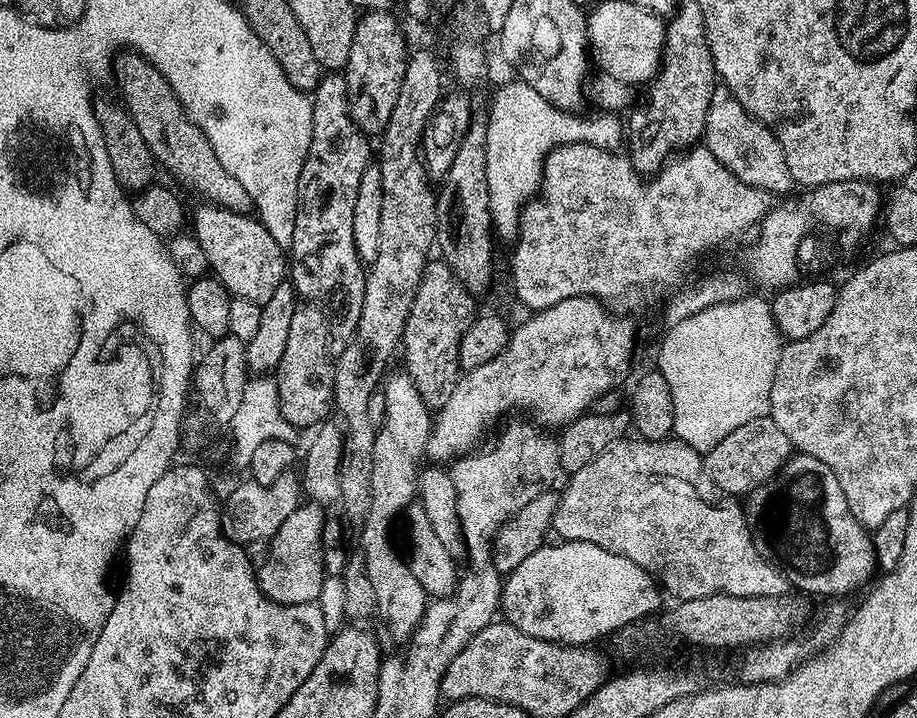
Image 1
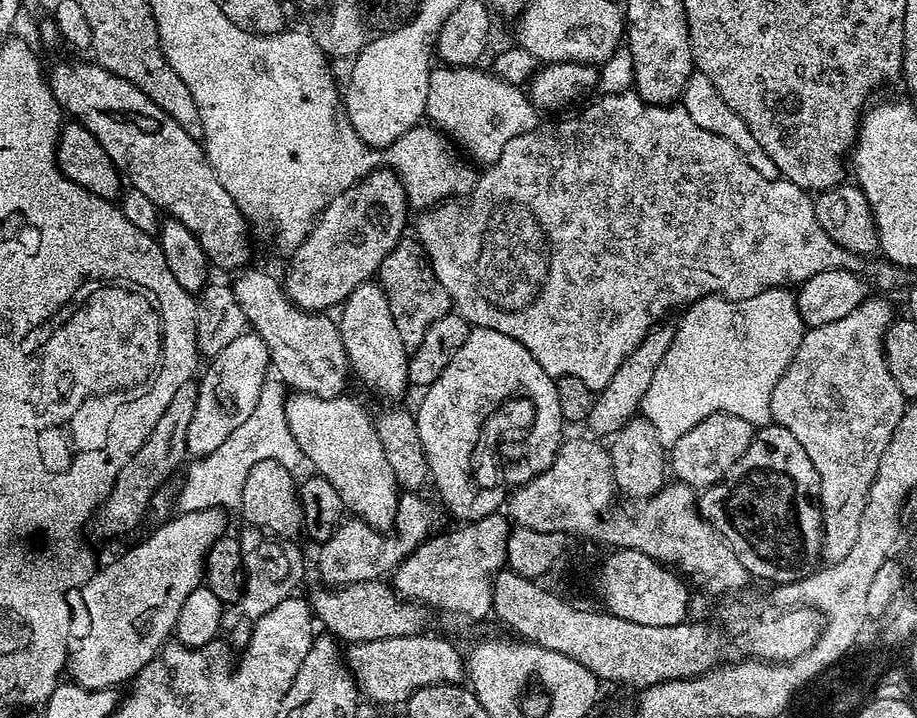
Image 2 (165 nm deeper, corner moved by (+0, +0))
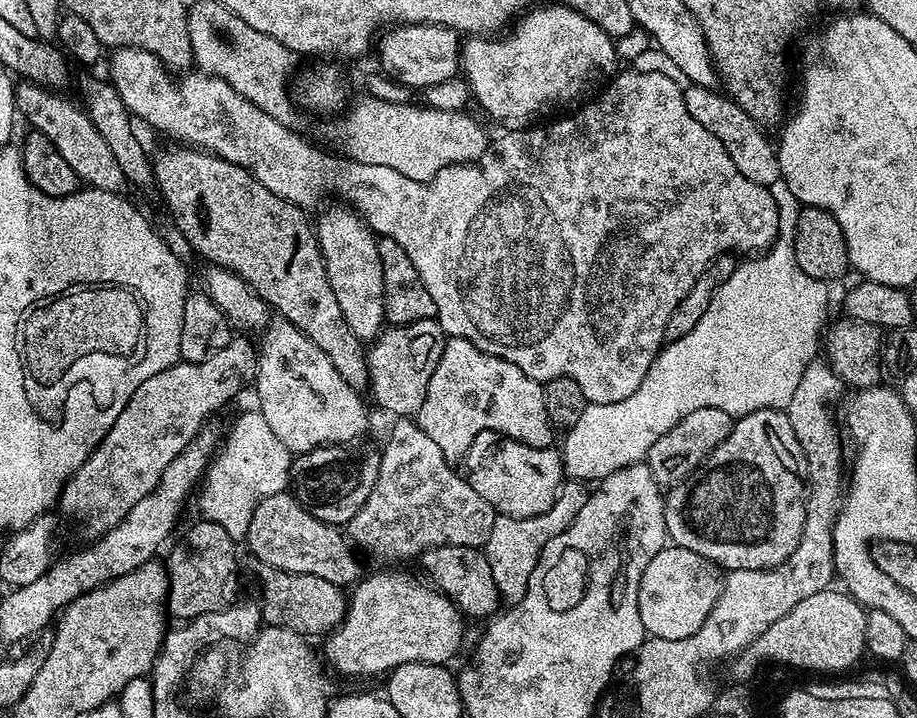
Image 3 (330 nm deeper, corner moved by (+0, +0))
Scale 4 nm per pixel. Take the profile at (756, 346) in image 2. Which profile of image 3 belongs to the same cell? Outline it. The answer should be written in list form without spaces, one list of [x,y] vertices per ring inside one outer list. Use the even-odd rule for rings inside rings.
[[[782,179],[774,182],[770,191],[774,206],[778,206],[778,234],[771,248],[737,263],[734,274],[718,286],[698,324],[685,337],[661,347],[646,378],[642,378],[642,386],[638,386],[630,398],[622,398],[622,402],[613,404],[587,404],[582,410],[582,418],[567,429],[565,436],[568,437],[562,447],[562,468],[567,475],[568,472],[572,475],[569,477],[580,482],[599,482],[612,472],[641,463],[650,446],[654,446],[666,430],[682,422],[686,414],[694,414],[694,410],[717,408],[739,418],[763,408],[787,409],[806,366],[817,359],[825,331],[824,319],[828,316],[829,285],[818,278],[810,278],[794,258],[792,243],[802,207],[800,200],[794,198],[790,186]]]

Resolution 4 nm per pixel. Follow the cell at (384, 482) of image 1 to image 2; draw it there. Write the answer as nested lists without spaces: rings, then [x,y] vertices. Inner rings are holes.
[[[365,282],[349,294],[339,309],[338,325],[342,345],[348,355],[348,367],[370,391],[384,400],[396,400],[410,388],[408,362],[410,349],[402,342],[390,314],[390,302],[376,282]]]

